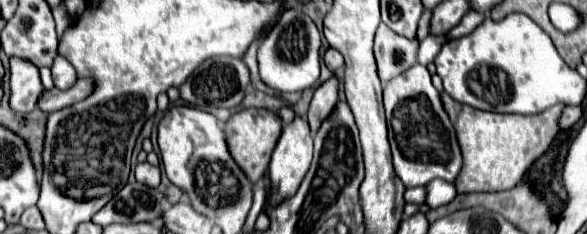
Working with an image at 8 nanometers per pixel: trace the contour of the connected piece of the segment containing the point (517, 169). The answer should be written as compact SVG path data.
M441 93L441 103L455 127L463 155L463 167L457 181L453 183L457 193L505 191L515 187L531 163L539 159L553 143L555 135L559 133L557 117L563 109L563 105L555 105L539 115L497 115L461 105L447 93Z

